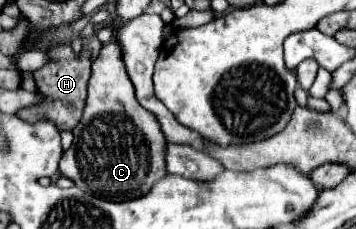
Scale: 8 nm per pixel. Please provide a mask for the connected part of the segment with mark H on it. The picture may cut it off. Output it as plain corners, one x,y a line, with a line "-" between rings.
63,43
63,45
49,47
47,57
49,57
49,65
39,69
39,77
35,77
35,85
39,87
43,101
39,101
39,105
21,109
17,115
25,121
51,119
51,121
55,121
59,131
73,129
83,115
83,105
85,105
85,97
87,97
87,81
89,81
89,73
91,73
91,53
87,49
83,49
79,55
75,55
71,45

